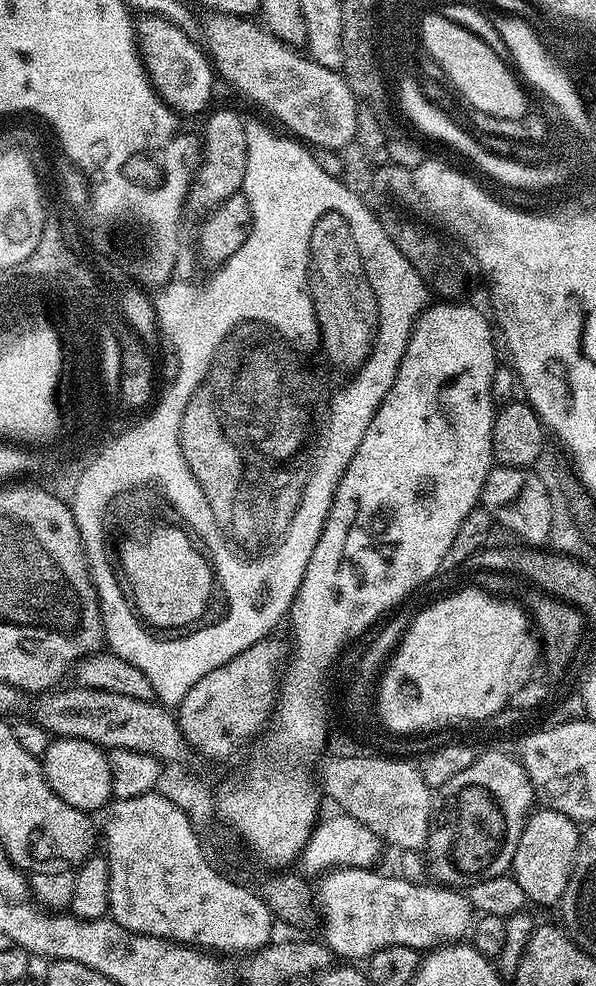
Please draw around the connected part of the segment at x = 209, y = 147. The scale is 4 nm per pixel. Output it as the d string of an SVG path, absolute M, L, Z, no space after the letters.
M230 108L213 109L206 117L204 136L202 132L202 149L200 165L188 190L187 205L191 210L211 210L226 198L241 191L246 174L246 154L249 153L246 142L245 119Z

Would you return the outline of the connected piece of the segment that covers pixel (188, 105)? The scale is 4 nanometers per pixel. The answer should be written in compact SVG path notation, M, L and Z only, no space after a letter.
M143 15L136 25L141 60L157 95L178 114L205 113L214 92L216 72L201 45L197 41L195 43L189 33L161 16Z

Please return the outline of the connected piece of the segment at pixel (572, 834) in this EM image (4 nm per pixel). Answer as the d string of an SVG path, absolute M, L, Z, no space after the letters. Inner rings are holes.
M540 806L529 815L522 838L518 838L518 850L514 850L510 869L510 875L525 891L528 902L559 905L576 861L580 834L576 821L566 818L566 814L558 814L558 810Z

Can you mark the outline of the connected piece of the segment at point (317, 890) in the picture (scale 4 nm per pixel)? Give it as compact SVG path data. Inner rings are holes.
M334 868L331 872L325 872L319 877L320 881L314 884L314 904L318 909L318 920L324 923L323 943L327 944L331 950L333 957L340 958L345 956L348 962L364 962L369 956L372 956L378 949L386 946L410 946L415 948L417 952L424 954L434 948L439 948L441 944L451 944L460 942L471 933L474 923L474 909L467 895L463 891L457 890L451 886L437 884L435 882L427 882L428 884L415 884L412 880L403 880L400 876L383 876L382 873L376 872L372 868Z

